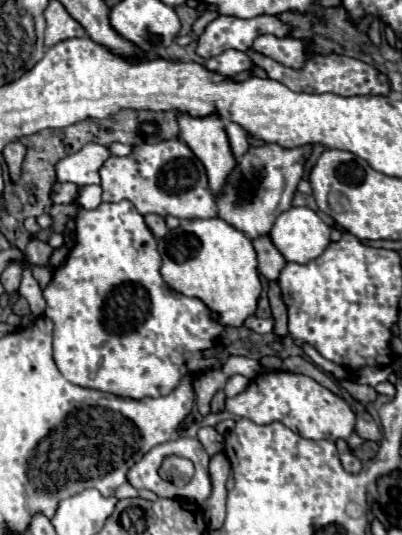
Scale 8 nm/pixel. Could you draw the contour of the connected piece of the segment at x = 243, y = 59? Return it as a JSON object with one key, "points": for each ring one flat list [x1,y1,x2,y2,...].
{"points":[[226,50,220,56,210,58,206,64,206,70,222,76,222,78,234,78,236,74,248,70,252,66,250,58,238,50]]}

